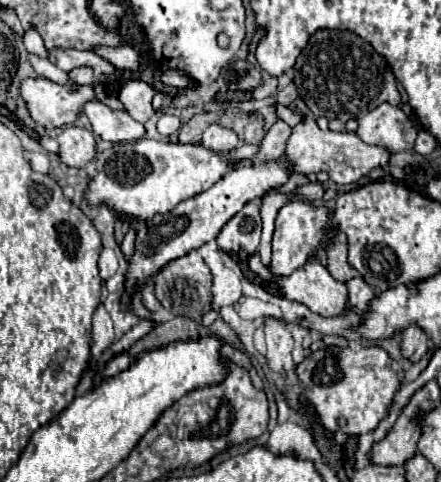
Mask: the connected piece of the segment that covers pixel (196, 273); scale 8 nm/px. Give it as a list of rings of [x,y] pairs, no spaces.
[[[196,250],[162,268],[154,278],[154,286],[160,304],[174,316],[184,316],[200,322],[200,318],[212,310],[212,272]]]

